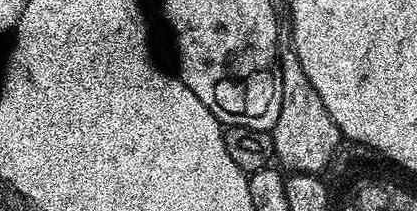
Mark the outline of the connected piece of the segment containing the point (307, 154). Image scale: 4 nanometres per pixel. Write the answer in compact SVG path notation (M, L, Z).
M292 49L280 52L281 64L281 104L279 105L279 121L275 121L273 130L273 154L282 168L303 175L317 175L328 168L333 160L338 145L342 142L341 130L331 121L331 113L327 113L327 105L315 93L315 85L307 81L307 73L303 73L303 65L299 65L297 54Z

